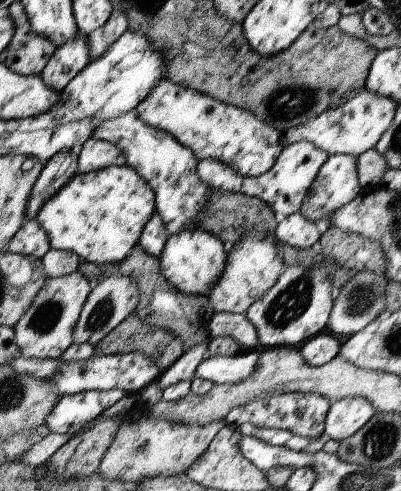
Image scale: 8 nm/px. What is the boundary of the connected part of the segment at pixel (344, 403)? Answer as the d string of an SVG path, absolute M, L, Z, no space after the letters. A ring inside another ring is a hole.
M342 398L334 404L329 404L328 414L325 418L325 430L329 439L342 441L356 434L376 410L366 398Z

